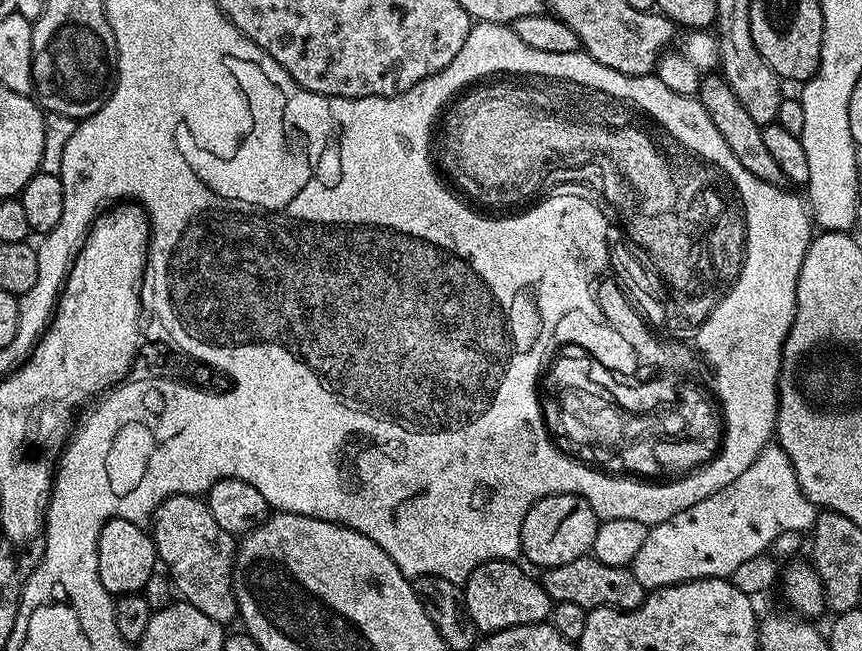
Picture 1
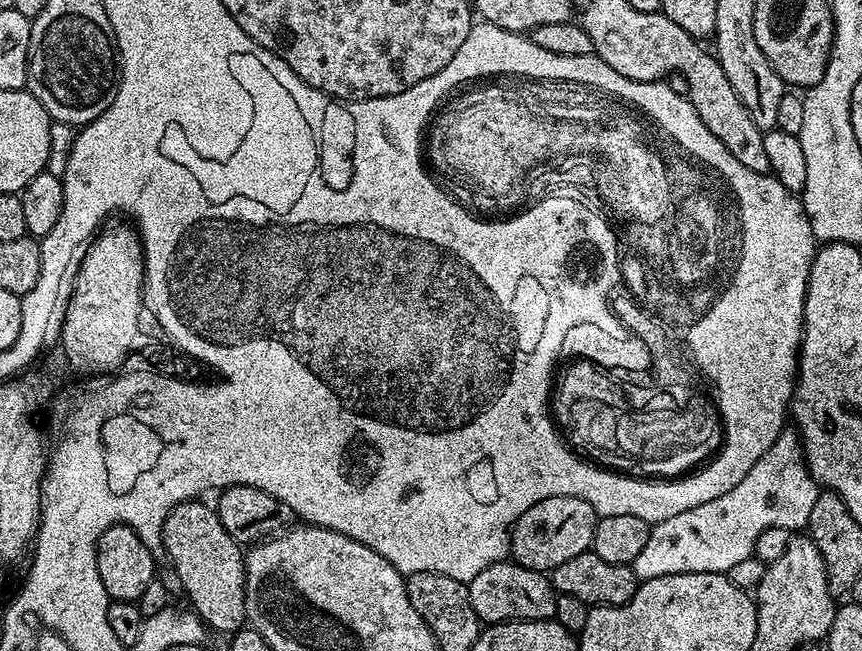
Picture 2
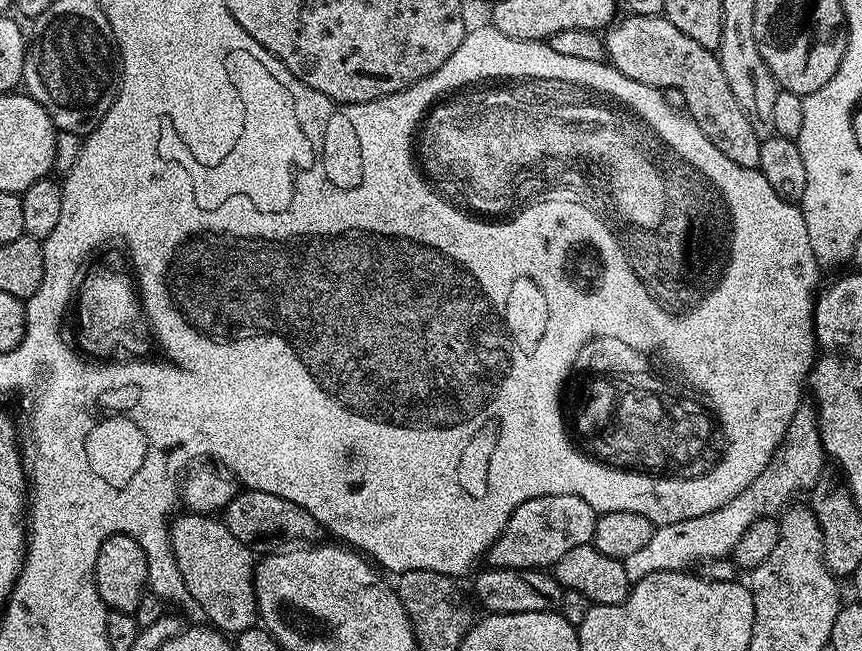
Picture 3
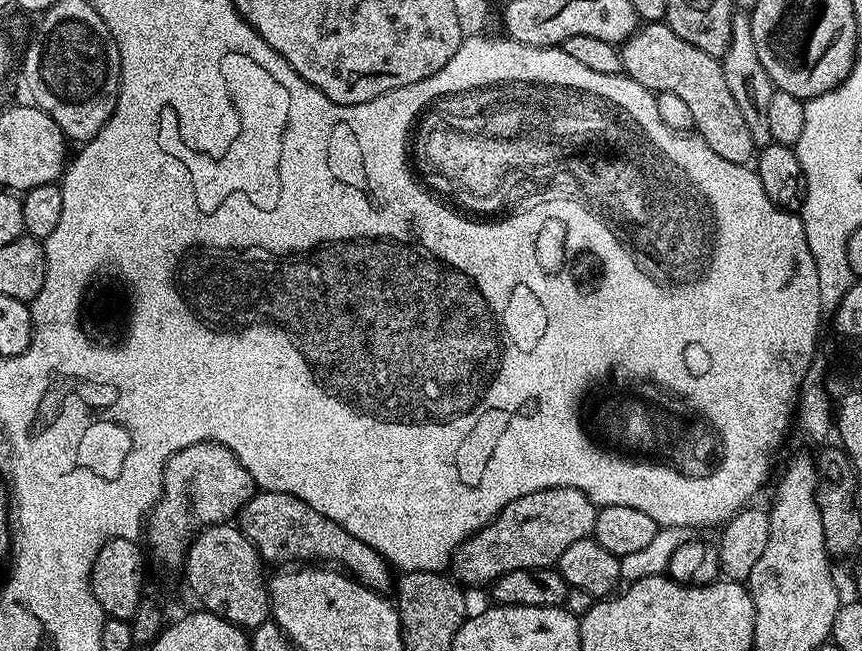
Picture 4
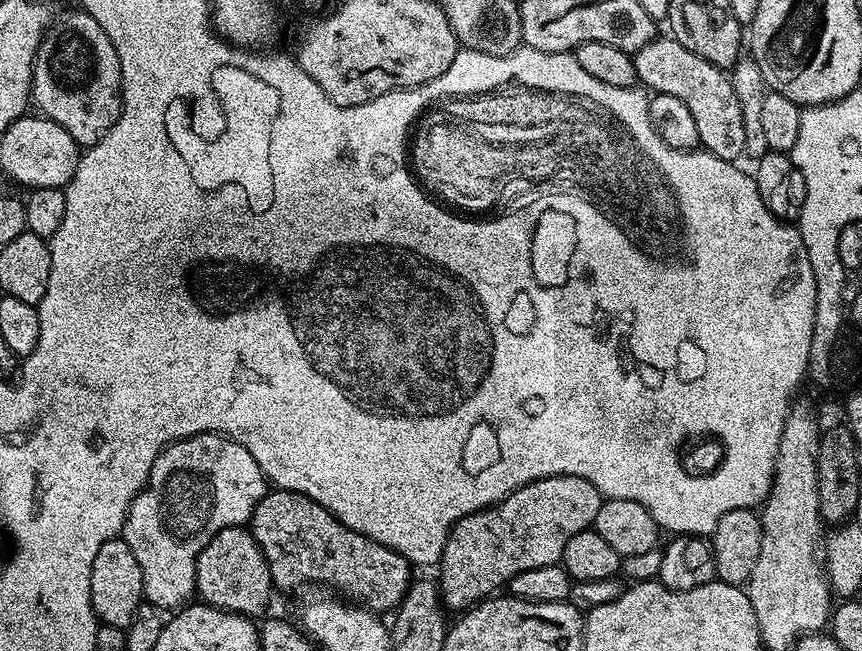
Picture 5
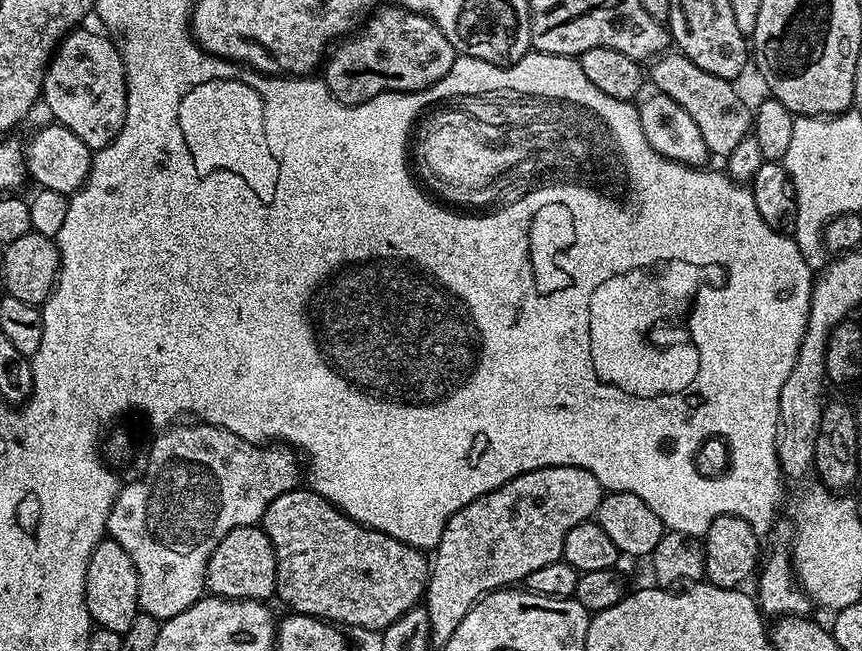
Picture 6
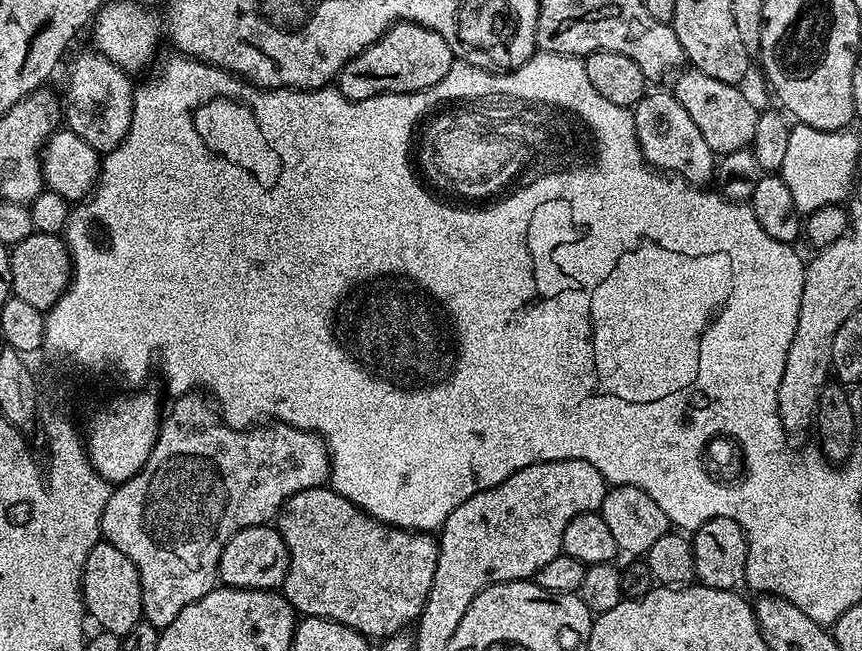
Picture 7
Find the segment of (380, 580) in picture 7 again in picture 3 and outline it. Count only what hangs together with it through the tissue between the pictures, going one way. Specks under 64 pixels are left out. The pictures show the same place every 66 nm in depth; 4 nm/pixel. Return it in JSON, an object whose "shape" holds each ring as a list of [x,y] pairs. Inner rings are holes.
{"shape":[[[262,490],[237,491],[236,497],[223,509],[222,519],[228,525],[230,534],[238,538],[238,542],[249,546],[265,544],[268,550],[277,546],[296,546],[301,542],[312,542],[322,532],[318,521],[309,512],[302,510],[302,506],[294,506],[294,502],[286,502],[286,498],[278,494],[266,494]]]}

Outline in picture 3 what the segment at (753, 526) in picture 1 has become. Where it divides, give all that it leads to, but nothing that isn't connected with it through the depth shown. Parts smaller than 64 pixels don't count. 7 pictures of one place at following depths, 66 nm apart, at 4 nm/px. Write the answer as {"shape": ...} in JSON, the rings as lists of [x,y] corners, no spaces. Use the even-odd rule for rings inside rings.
{"shape":[[[802,402],[794,418],[790,418],[790,426],[786,426],[782,442],[774,450],[770,462],[766,462],[766,470],[762,470],[762,474],[758,474],[758,478],[742,490],[742,494],[730,498],[726,506],[710,510],[710,514],[698,514],[698,518],[659,525],[650,542],[623,561],[626,574],[635,582],[646,578],[646,574],[687,569],[692,566],[688,564],[695,560],[707,562],[731,557],[748,527],[759,520],[779,517],[795,501],[792,499],[799,492],[807,493],[816,485],[825,468],[826,453],[820,437],[820,419],[811,403]]]}

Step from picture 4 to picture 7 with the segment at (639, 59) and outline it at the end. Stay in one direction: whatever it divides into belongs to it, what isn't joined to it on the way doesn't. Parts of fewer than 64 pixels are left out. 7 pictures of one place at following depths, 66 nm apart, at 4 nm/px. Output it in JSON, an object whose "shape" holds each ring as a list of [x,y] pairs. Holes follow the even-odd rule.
{"shape":[[[689,67],[687,71],[679,73],[681,76],[677,78],[676,85],[670,88],[670,92],[693,118],[694,126],[698,126],[702,138],[706,138],[706,146],[710,146],[717,157],[749,147],[754,138],[754,129],[758,126],[760,112],[748,101],[743,87],[718,82],[718,78],[710,78],[710,74],[702,74],[694,67]]]}

